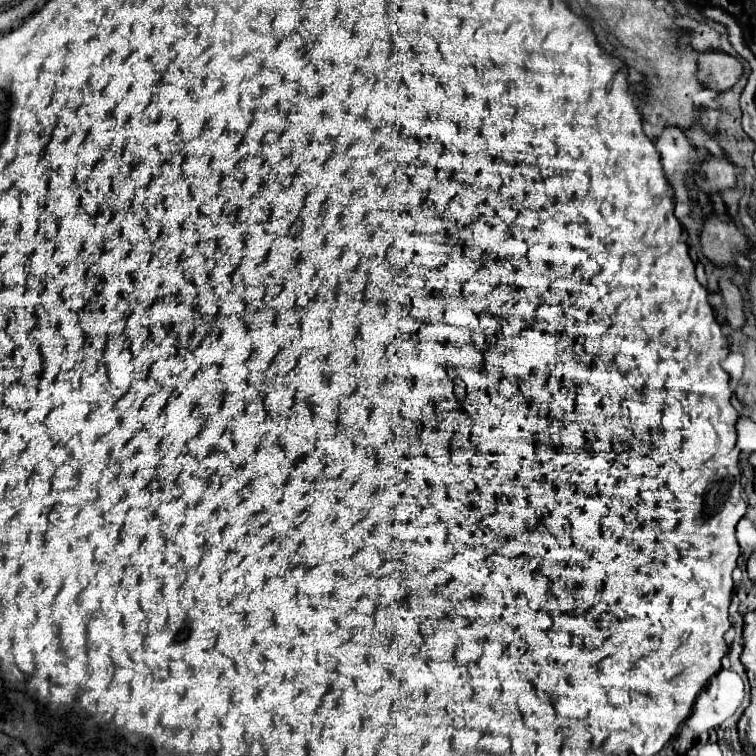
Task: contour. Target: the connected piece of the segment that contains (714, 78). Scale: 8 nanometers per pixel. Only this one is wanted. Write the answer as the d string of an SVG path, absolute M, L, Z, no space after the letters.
M722 51L702 53L698 65L700 65L700 81L708 83L710 89L718 91L732 89L744 73L742 63L736 57Z

